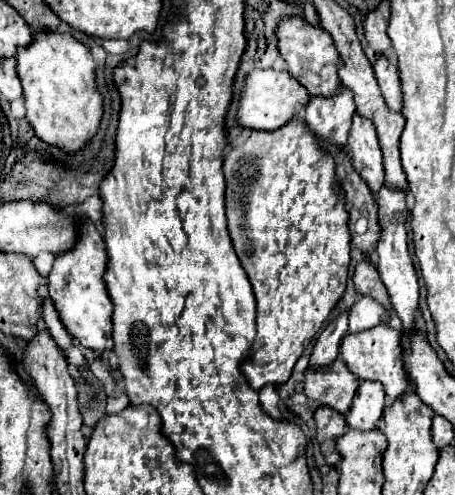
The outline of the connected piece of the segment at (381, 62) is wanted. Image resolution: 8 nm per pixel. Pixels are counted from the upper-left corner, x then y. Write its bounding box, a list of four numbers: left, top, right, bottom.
[373,54,401,112]

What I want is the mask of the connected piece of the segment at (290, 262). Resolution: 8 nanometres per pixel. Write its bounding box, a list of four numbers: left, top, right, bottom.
[223,116,351,390]

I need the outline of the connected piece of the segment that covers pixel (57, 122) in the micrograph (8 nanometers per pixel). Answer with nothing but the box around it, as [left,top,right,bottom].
[17,32,103,154]

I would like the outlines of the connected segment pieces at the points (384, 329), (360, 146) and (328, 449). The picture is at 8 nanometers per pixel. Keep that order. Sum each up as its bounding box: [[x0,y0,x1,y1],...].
[[341,324,407,398],[349,112,385,194],[315,406,347,466]]

